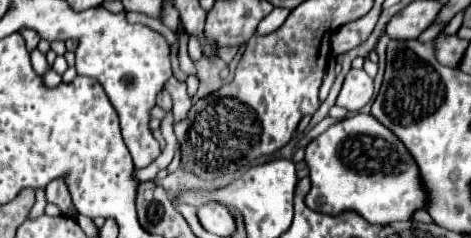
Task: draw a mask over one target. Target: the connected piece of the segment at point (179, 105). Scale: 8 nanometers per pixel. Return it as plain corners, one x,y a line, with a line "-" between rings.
174,75
166,81
164,89
172,95
172,101
174,101
174,121
180,121
186,117
190,105
192,105
192,99
188,95
188,89
186,89
186,83
178,81

